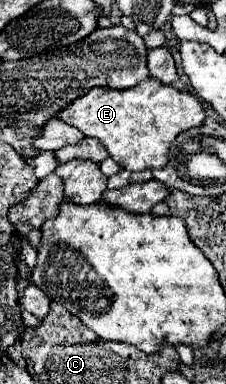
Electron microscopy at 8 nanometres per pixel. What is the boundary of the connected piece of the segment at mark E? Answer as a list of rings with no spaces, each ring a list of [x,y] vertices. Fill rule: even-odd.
[[[145,79],[133,89],[91,89],[87,95],[81,95],[67,105],[57,117],[77,127],[85,137],[101,141],[109,157],[113,157],[123,169],[143,171],[163,167],[173,139],[185,129],[201,125],[205,111],[201,101],[191,93],[181,93],[157,79]]]

